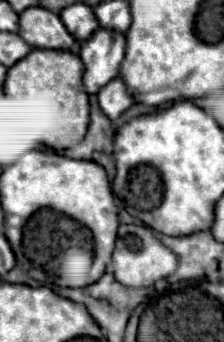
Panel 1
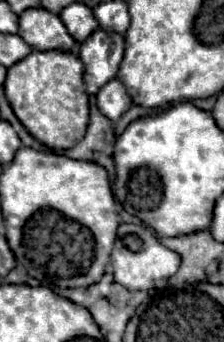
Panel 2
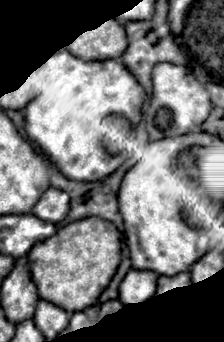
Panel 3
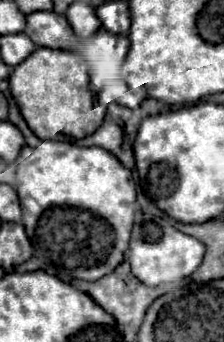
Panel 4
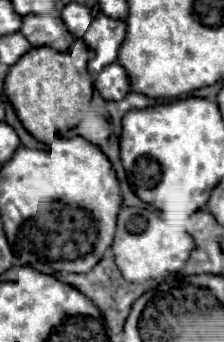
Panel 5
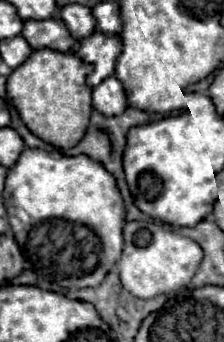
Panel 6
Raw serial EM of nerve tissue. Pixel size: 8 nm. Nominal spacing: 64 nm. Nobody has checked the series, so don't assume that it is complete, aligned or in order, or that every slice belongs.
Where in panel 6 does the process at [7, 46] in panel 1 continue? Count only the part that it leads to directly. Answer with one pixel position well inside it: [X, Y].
[14, 51]

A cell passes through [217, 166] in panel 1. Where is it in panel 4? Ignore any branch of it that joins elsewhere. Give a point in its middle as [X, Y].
[205, 156]

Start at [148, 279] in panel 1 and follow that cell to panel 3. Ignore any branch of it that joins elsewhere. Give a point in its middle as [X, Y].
[179, 103]

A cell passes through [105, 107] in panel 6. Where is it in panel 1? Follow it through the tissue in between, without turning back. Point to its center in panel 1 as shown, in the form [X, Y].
[115, 99]

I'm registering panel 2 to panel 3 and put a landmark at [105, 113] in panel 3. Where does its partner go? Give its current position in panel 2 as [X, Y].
[164, 194]

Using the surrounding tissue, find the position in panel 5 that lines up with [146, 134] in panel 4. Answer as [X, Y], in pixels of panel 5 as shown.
[132, 126]

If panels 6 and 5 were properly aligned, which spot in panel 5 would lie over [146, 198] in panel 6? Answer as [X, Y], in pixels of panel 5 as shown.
[143, 185]

